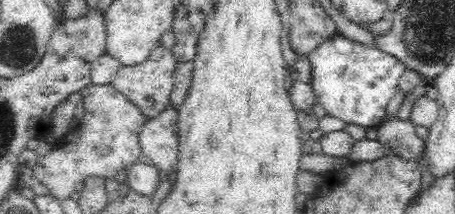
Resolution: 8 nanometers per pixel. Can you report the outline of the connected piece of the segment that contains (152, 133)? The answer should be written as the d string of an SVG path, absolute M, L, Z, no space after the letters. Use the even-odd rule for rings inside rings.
M172 107L165 108L159 116L146 120L140 130L139 142L142 148L143 159L153 163L163 173L175 172L178 162L179 135L177 128L178 109Z

